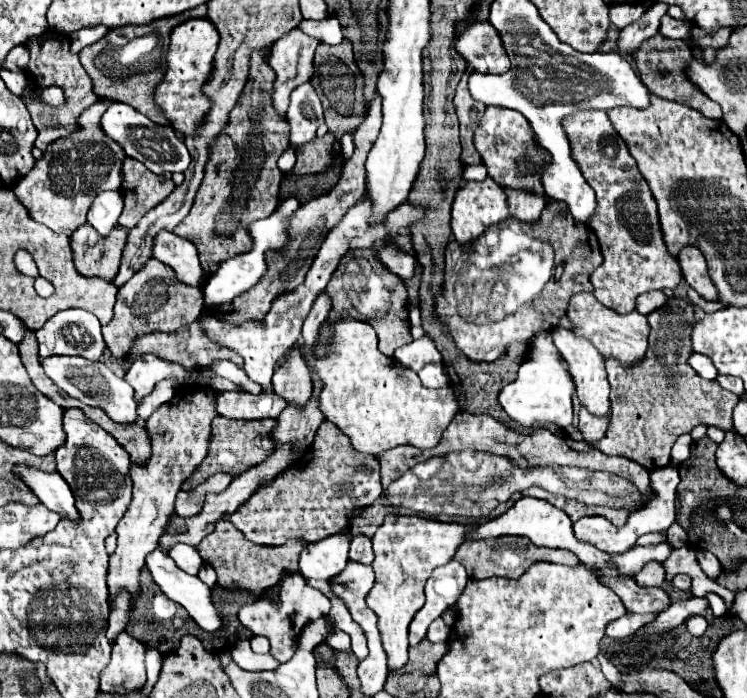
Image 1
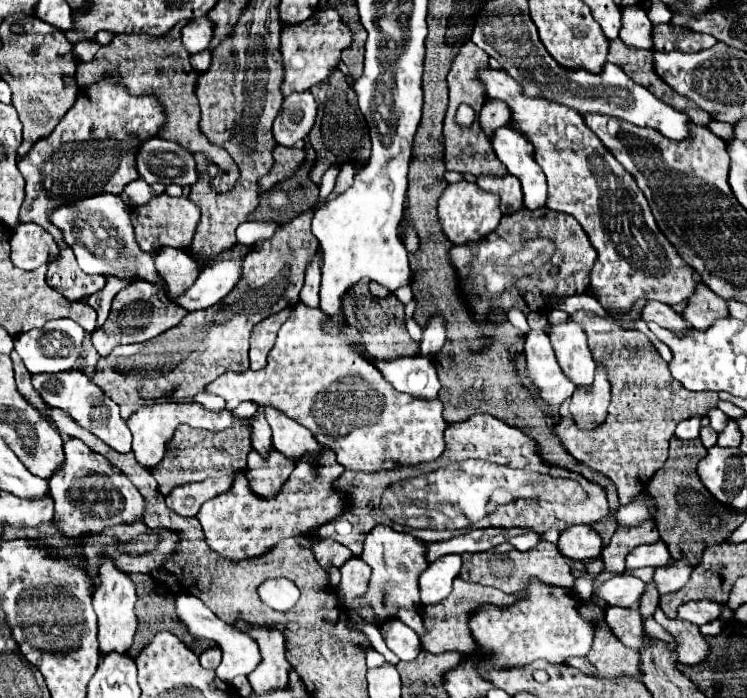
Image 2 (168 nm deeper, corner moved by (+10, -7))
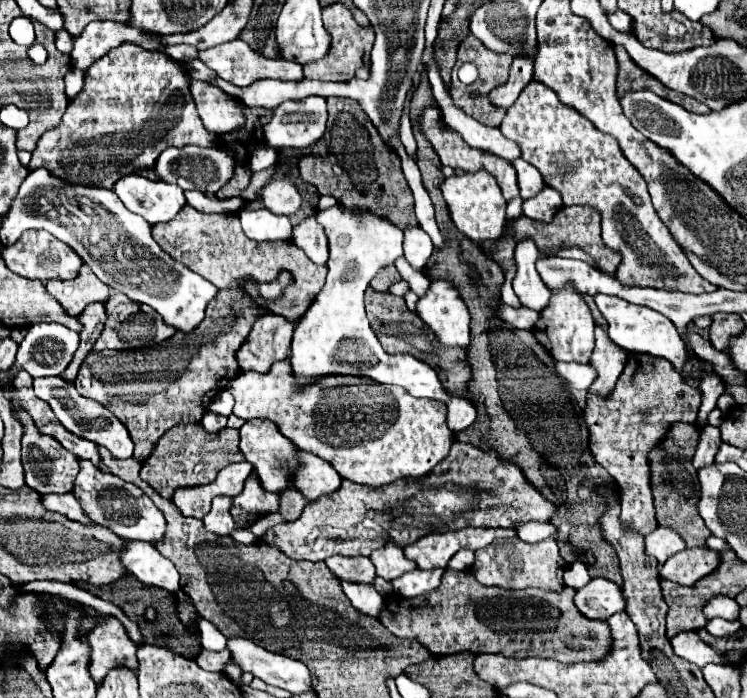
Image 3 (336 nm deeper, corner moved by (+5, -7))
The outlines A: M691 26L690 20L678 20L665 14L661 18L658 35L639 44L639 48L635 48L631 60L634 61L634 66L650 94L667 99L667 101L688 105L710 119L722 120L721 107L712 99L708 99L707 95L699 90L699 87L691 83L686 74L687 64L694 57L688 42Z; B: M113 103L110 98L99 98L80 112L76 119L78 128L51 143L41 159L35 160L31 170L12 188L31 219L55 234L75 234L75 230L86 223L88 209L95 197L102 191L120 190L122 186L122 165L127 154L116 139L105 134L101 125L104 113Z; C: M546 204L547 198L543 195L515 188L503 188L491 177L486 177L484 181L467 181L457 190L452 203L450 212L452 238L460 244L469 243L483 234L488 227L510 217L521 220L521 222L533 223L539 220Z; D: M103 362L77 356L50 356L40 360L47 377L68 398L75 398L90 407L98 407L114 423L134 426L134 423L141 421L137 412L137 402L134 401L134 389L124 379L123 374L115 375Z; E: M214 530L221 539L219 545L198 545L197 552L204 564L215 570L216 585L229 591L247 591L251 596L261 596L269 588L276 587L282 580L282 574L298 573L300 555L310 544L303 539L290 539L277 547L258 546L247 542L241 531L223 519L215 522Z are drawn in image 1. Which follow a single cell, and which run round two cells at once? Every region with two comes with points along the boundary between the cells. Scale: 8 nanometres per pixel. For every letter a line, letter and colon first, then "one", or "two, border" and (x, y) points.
A: two, border (658, 34), (668, 38), (680, 38), (687, 41)
B: one
C: two, border (504, 188), (507, 207), (511, 216)
D: one
E: one

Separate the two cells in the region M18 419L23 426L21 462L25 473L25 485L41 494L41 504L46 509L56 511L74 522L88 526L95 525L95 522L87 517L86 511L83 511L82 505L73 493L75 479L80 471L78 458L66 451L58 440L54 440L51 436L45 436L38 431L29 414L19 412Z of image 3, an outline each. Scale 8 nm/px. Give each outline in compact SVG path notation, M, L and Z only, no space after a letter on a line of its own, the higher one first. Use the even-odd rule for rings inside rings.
M19 412L18 419L23 426L21 462L25 473L25 485L41 495L73 492L75 479L80 471L78 458L66 451L58 440L38 431L29 414Z
M73 492L45 494L41 495L41 499L41 504L50 511L56 511L74 522L80 522L88 526L95 525L95 522L87 517L86 511L83 511L82 505Z

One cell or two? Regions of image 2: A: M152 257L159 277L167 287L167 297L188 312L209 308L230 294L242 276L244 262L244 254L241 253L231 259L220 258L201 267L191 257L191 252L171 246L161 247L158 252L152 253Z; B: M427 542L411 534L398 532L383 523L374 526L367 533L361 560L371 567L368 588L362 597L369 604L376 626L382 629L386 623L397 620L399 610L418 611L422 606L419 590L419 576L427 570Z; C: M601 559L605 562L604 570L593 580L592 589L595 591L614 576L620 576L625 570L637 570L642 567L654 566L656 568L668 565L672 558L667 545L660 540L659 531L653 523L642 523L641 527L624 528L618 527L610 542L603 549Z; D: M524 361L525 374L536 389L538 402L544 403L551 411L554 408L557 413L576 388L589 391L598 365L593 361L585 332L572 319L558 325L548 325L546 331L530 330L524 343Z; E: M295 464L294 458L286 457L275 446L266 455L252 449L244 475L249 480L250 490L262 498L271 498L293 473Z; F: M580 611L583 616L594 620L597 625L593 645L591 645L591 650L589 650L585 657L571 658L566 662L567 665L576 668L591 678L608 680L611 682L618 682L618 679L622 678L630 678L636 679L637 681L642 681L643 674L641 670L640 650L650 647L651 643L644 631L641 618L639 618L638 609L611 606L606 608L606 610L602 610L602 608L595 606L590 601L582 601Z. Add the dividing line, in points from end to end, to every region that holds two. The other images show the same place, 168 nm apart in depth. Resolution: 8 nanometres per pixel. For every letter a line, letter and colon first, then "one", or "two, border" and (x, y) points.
A: two, border (202, 267), (196, 280), (180, 295), (172, 299)
B: one
C: two, border (659, 540), (652, 543), (643, 543), (635, 547), (625, 557), (625, 569)
D: two, border (546, 331), (560, 370), (576, 387)
E: one
F: two, border (604, 610), (603, 618), (607, 627), (625, 645), (639, 651)

